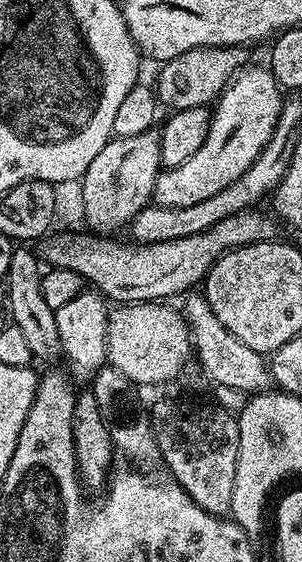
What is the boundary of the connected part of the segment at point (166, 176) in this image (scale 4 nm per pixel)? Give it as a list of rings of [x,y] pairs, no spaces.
[[[253,63],[242,69],[216,100],[212,110],[213,122],[209,124],[203,147],[199,147],[199,151],[195,151],[187,163],[179,163],[179,167],[174,169],[162,168],[155,179],[152,204],[192,207],[231,187],[231,183],[235,183],[235,179],[239,179],[269,145],[281,115],[282,104],[282,87],[269,68]]]

